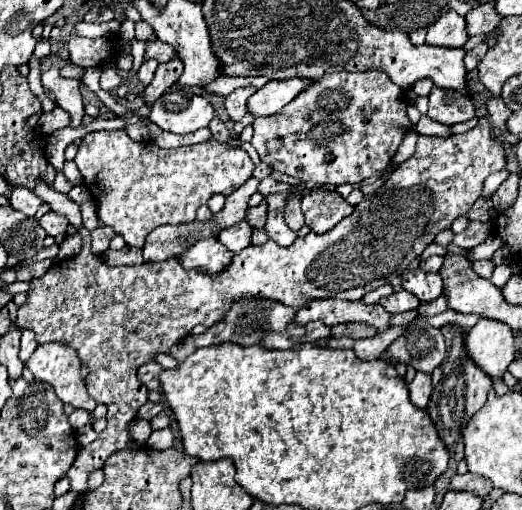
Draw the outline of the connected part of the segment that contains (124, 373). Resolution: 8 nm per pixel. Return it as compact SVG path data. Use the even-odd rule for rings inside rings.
M480 119L478 125L462 135L452 135L448 139L442 137L424 137L420 135L416 153L398 165L398 169L390 175L390 179L374 193L374 197L364 197L360 205L354 207L354 213L346 219L342 219L336 227L330 231L316 235L308 233L306 237L298 237L290 247L280 247L274 241L268 241L262 247L250 245L242 253L234 255L232 265L222 271L216 277L208 277L204 273L196 271L186 271L178 257L162 261L162 263L142 263L142 265L130 265L130 267L110 267L106 265L98 255L90 251L90 231L82 225L82 215L80 207L68 199L68 195L58 193L56 189L50 189L46 183L38 185L34 193L42 197L46 203L50 203L50 209L56 211L58 215L68 217L68 221L82 229L82 239L84 247L82 251L66 261L56 263L50 267L50 271L40 277L32 279L28 301L18 309L16 325L20 329L32 329L36 333L38 345L44 343L66 343L76 349L82 365L88 365L88 393L92 399L98 403L104 403L108 407L108 427L98 433L98 437L80 447L76 461L72 463L68 471L68 479L72 485L72 491L84 493L86 491L86 481L88 475L96 469L102 469L106 459L122 449L138 449L144 445L138 445L130 439L130 423L136 419L138 409L148 401L148 389L138 381L136 371L142 363L152 361L158 353L170 353L172 345L190 335L190 331L202 323L206 327L212 327L218 323L230 303L236 299L244 297L264 297L264 299L276 299L282 301L284 305L294 305L300 307L302 303L308 303L310 299L348 299L348 301L358 301L362 299L368 291L378 289L384 283L392 281L392 275L398 277L402 275L410 261L422 255L422 251L434 241L434 237L450 229L452 221L456 217L466 215L474 201L482 195L482 185L484 179L494 173L506 169L506 155L502 145L492 137L492 129L488 119Z

